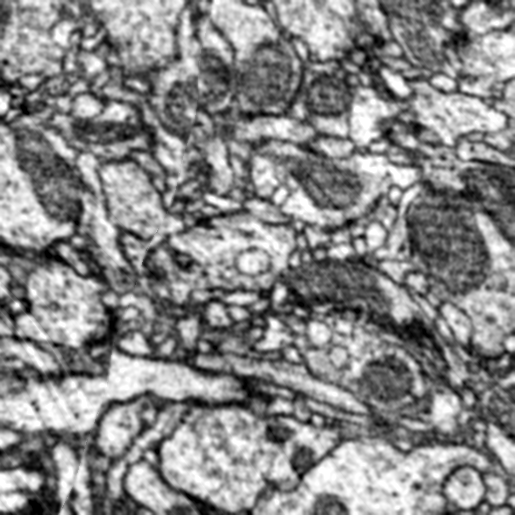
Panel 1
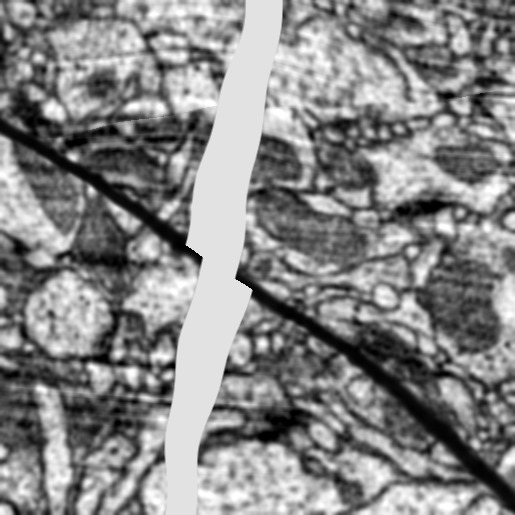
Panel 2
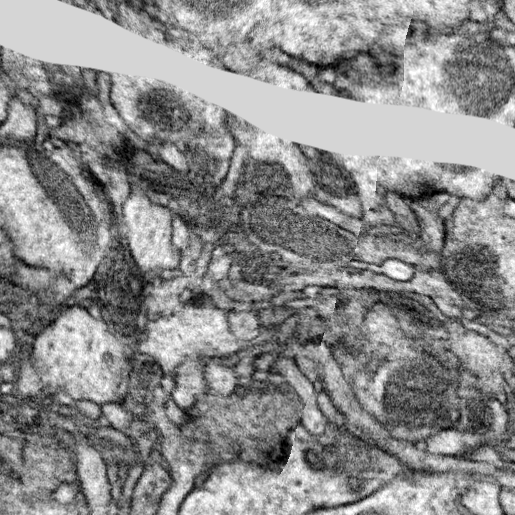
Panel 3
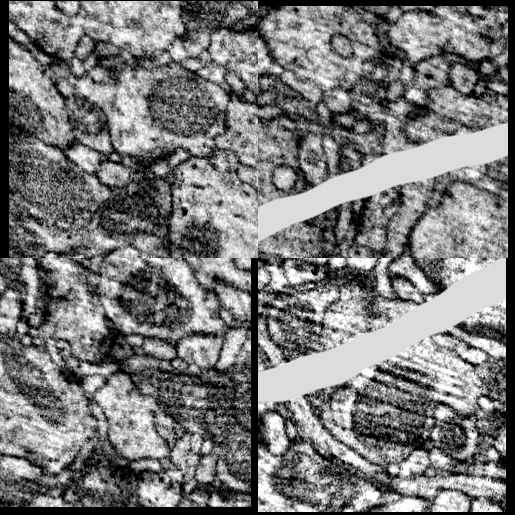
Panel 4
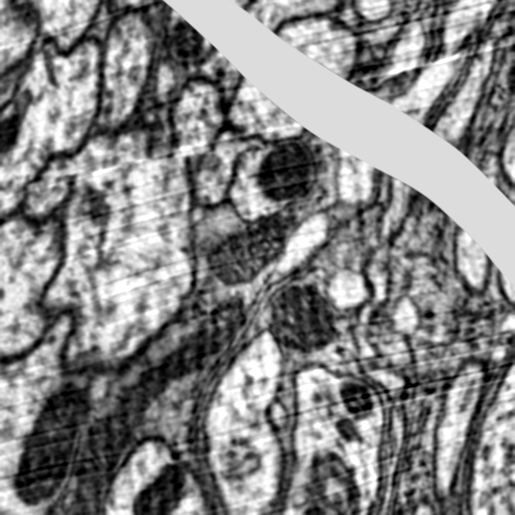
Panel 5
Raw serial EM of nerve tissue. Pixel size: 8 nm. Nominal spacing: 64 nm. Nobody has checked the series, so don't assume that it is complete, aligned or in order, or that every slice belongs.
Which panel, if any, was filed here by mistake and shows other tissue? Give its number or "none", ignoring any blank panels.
5

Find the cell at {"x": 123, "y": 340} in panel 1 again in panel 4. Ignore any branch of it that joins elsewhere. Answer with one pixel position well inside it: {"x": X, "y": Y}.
{"x": 339, "y": 101}

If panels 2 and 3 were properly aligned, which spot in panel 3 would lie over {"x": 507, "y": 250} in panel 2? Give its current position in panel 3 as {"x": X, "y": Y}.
{"x": 506, "y": 234}

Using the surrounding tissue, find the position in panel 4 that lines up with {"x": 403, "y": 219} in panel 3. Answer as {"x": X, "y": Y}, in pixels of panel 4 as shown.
{"x": 135, "y": 191}

